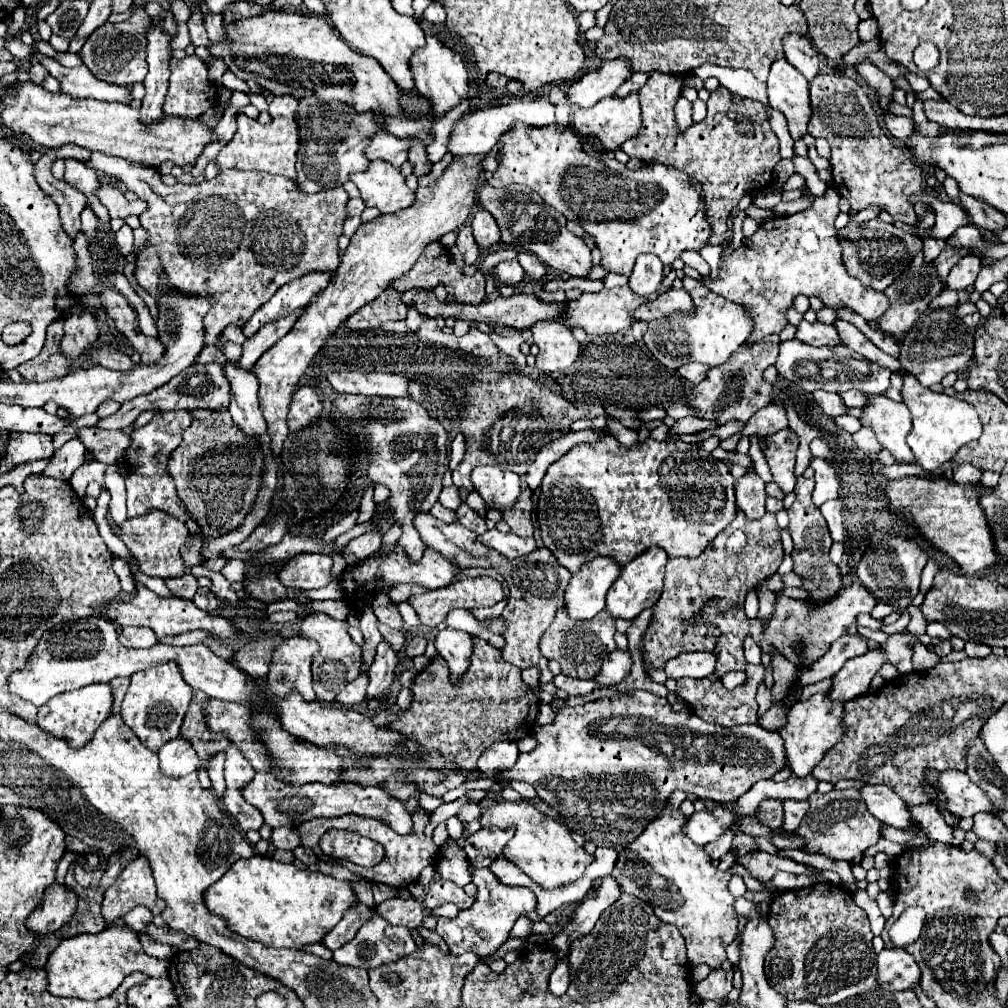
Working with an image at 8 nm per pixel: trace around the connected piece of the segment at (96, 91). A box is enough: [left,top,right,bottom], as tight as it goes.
[40,57,132,103]

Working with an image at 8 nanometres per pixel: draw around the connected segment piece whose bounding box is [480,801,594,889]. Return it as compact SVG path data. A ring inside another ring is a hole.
M530 801L498 803L492 809L482 809L480 821L482 825L498 825L504 829L510 825L516 827L514 837L504 847L504 855L544 889L554 889L580 879L584 869L594 861L594 855L576 845L564 823L558 823L552 817L540 813Z

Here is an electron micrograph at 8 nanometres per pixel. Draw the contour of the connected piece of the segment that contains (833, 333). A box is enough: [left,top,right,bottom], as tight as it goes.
[796,321,840,347]

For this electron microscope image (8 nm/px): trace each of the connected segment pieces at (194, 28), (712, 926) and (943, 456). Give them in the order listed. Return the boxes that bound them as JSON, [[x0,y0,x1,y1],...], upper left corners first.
[[188,11,208,47],[612,807,738,969],[902,375,982,471]]

